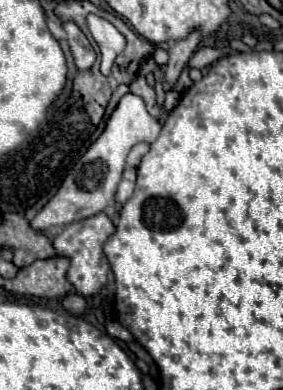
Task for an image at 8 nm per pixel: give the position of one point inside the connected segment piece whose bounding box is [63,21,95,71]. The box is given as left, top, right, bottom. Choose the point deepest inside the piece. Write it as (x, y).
(81, 49)

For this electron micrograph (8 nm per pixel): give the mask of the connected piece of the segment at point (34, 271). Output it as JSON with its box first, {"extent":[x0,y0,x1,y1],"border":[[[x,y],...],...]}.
{"extent":[1,255,71,297],"border":[[[57,255],[49,259],[37,259],[31,265],[19,269],[17,277],[13,281],[1,283],[1,287],[13,293],[35,297],[65,297],[71,289],[67,269],[69,257]]]}

